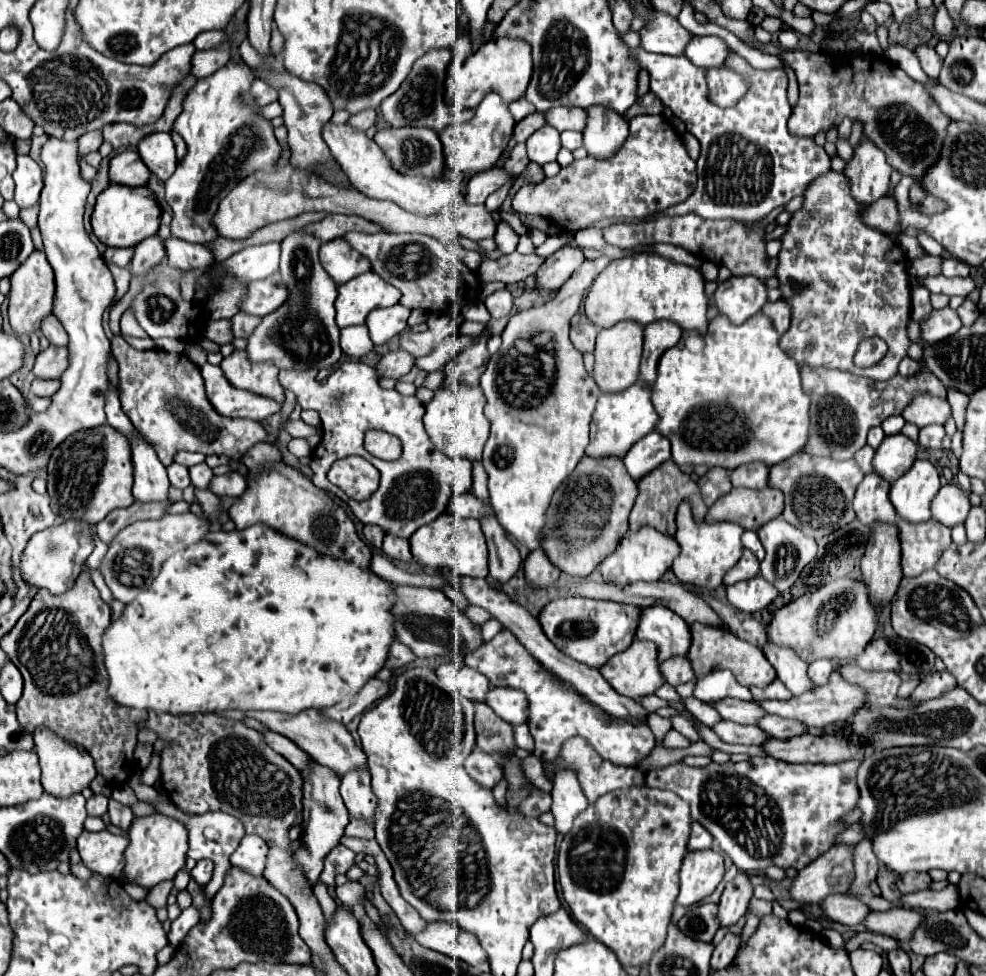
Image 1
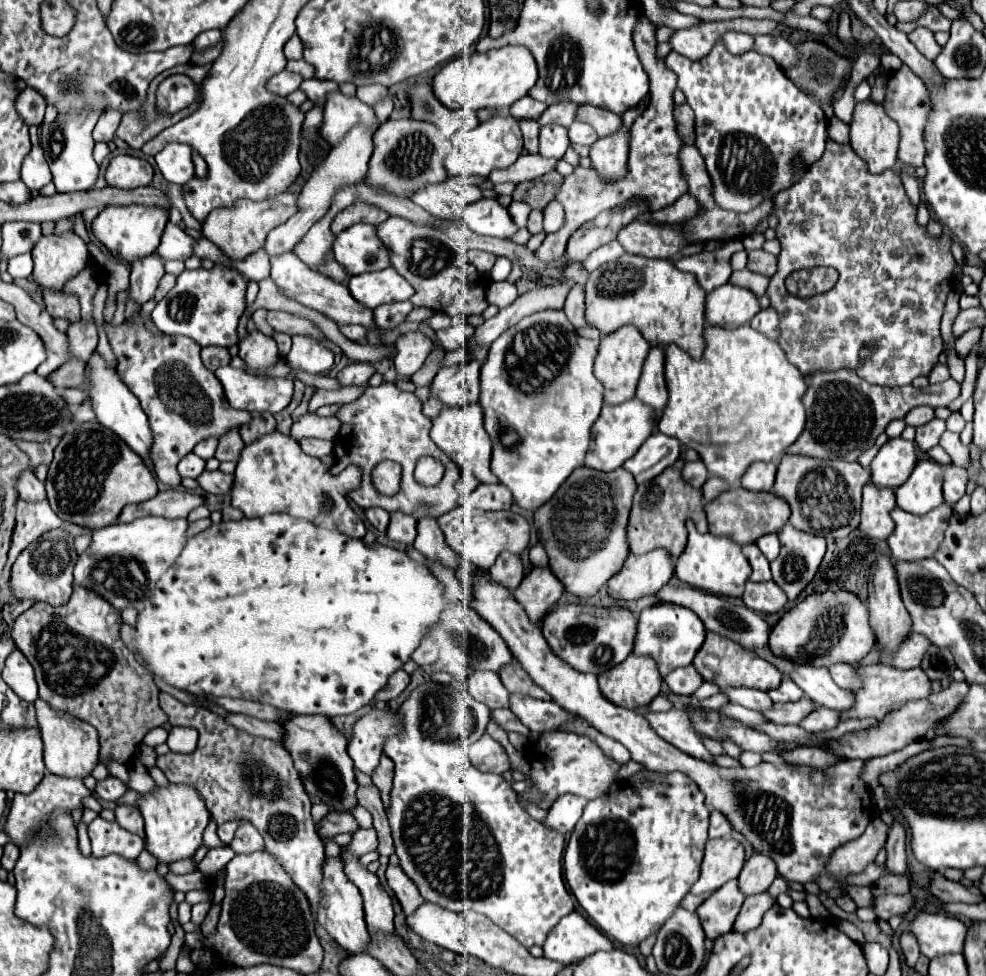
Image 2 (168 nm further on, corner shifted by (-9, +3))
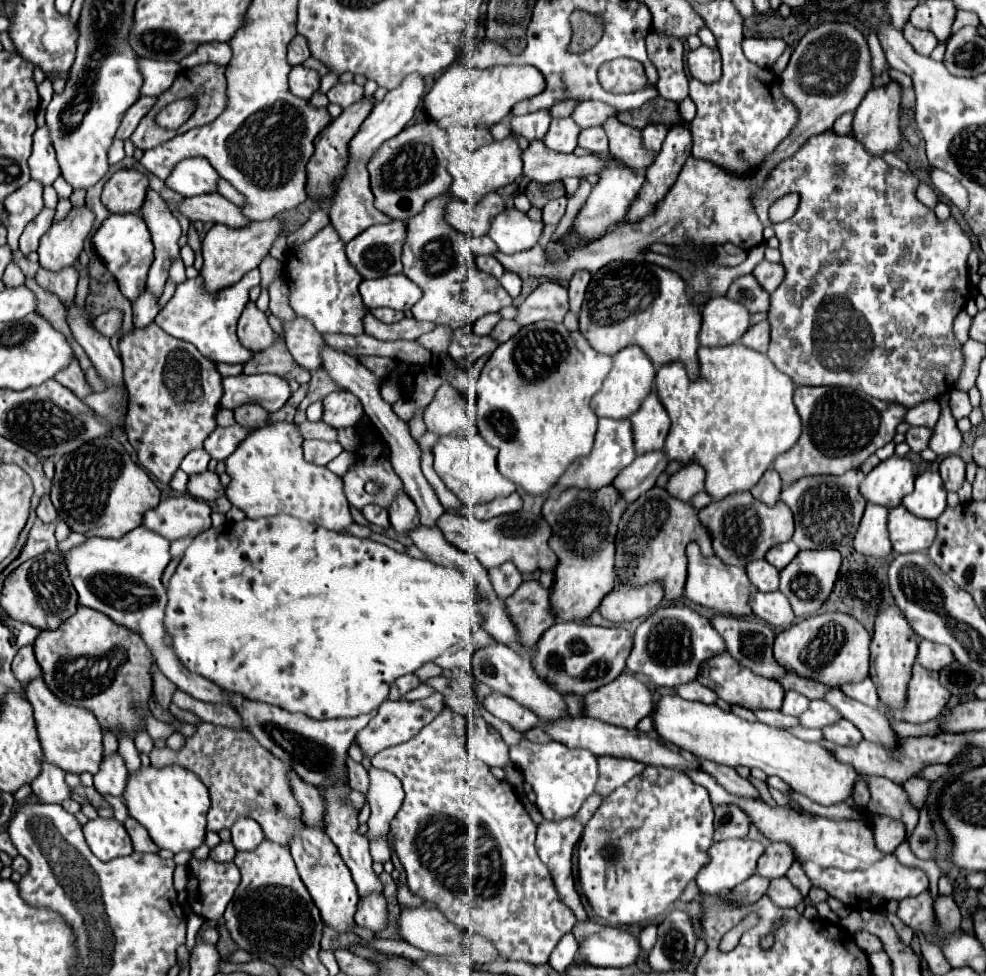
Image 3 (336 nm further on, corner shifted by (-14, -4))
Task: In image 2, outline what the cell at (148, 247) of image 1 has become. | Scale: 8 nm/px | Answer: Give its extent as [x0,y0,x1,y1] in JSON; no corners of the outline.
[131,254,165,304]

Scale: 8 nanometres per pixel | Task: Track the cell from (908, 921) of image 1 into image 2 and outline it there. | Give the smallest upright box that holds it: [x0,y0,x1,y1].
[909,912,967,958]

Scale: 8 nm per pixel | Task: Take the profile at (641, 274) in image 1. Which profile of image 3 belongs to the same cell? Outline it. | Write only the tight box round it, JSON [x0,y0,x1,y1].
[580,261,700,379]

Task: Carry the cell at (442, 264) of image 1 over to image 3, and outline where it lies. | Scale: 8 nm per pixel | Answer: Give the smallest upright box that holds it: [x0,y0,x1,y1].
[402,193,512,330]

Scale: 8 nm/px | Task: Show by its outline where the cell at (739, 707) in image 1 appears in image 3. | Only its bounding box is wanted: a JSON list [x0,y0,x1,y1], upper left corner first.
[800,699,842,729]

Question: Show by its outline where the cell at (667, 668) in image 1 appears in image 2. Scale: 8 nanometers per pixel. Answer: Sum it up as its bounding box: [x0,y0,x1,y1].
[665,666,703,696]

